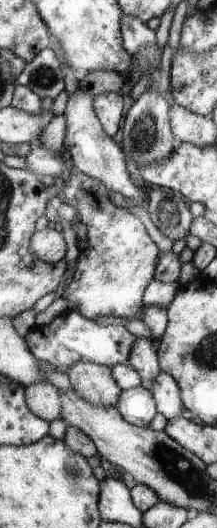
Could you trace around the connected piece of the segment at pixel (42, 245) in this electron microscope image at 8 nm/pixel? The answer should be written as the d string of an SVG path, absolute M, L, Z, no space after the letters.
M47 226L40 231L34 231L30 237L30 249L44 263L58 263L66 255L66 241L60 231Z

